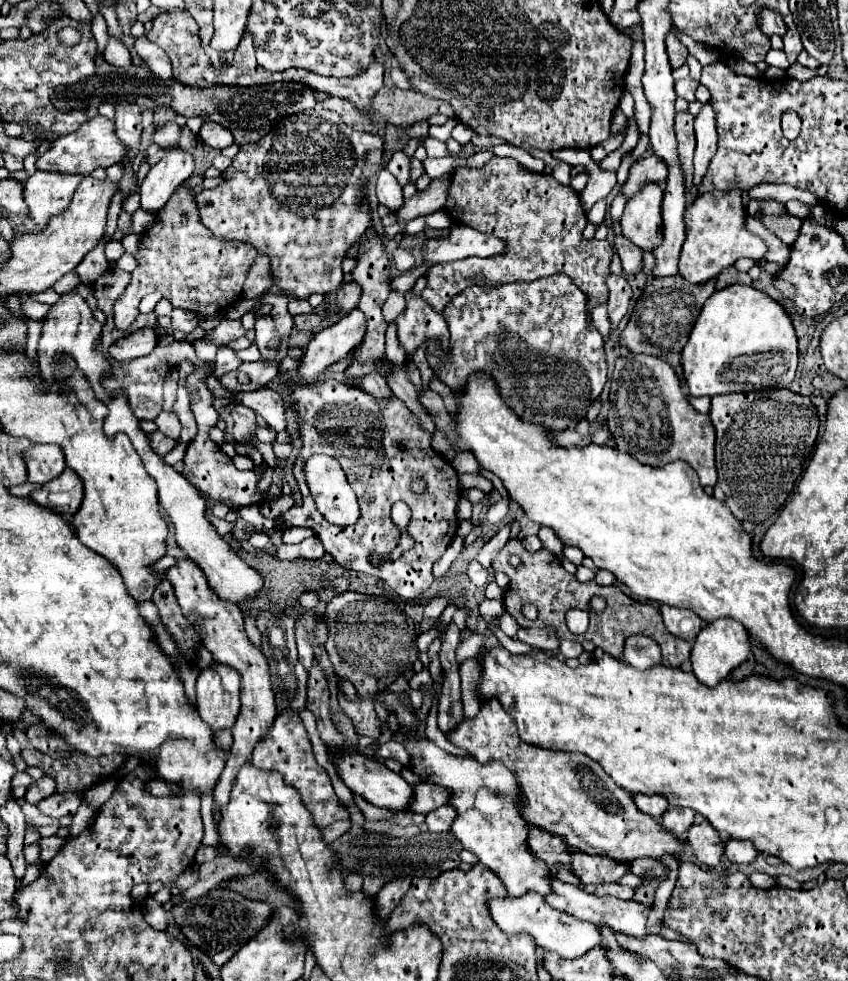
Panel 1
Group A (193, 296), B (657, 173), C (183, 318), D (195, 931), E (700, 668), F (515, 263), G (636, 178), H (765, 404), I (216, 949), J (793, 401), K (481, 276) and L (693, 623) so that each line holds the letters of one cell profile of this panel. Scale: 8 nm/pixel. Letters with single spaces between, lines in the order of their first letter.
A
B G
C
D I
E
F K
H J
L

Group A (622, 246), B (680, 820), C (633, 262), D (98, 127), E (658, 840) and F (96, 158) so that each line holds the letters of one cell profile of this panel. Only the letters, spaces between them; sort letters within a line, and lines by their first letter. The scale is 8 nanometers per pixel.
A C
B
D F
E

